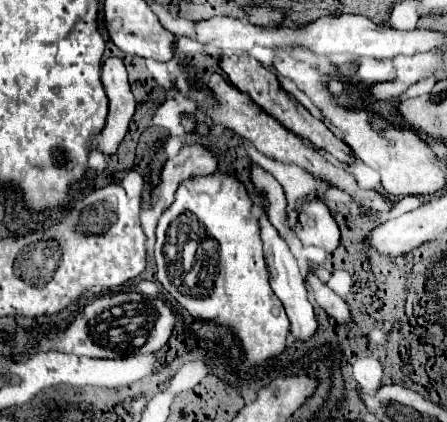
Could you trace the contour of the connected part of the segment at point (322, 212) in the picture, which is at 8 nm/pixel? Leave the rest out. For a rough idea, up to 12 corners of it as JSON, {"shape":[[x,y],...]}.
{"shape":[[320,200],[300,206],[296,236],[334,252],[338,224]]}

